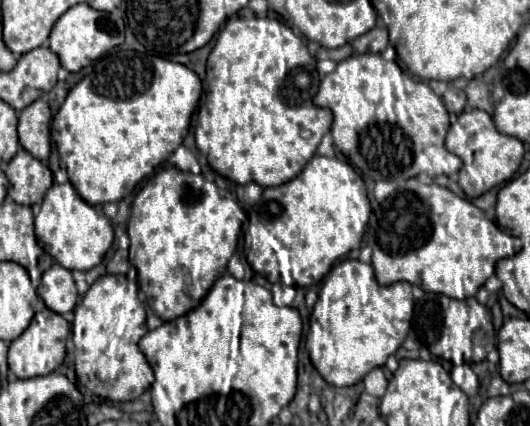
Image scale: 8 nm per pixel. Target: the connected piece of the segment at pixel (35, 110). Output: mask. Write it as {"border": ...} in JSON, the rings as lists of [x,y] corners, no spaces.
{"border":[[[36,100],[20,112],[18,120],[20,144],[34,158],[46,162],[50,156],[50,106],[44,100]]]}

